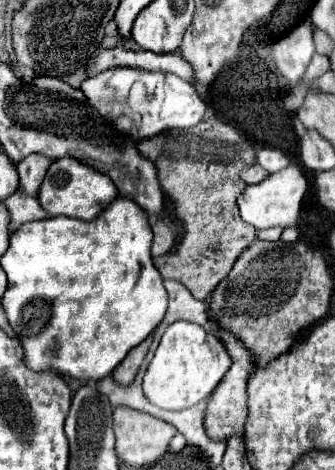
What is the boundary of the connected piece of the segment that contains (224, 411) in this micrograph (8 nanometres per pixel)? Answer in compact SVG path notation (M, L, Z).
M206 304L206 312L208 312L208 322L212 322L212 334L224 344L226 352L230 354L232 358L232 366L230 370L224 374L224 380L220 380L220 384L216 386L216 392L212 392L210 400L208 400L208 406L206 406L206 414L204 414L204 428L206 428L206 434L212 438L212 440L228 440L230 436L244 436L246 432L246 414L248 414L248 392L246 392L246 384L248 384L248 376L252 374L256 362L254 362L254 354L244 346L244 342L238 340L238 336L230 334L228 330L224 330L216 316L212 316L212 310L208 308Z

